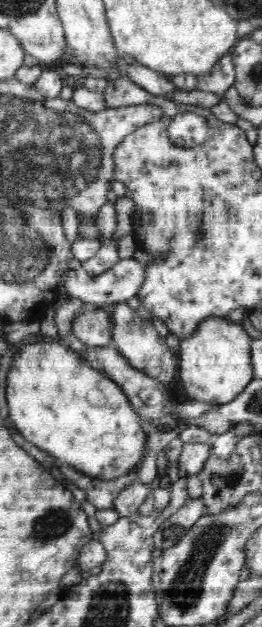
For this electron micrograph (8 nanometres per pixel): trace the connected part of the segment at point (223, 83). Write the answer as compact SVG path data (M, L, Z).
M228 53L205 74L178 74L174 76L172 82L178 90L209 91L222 97L235 82L234 60Z

